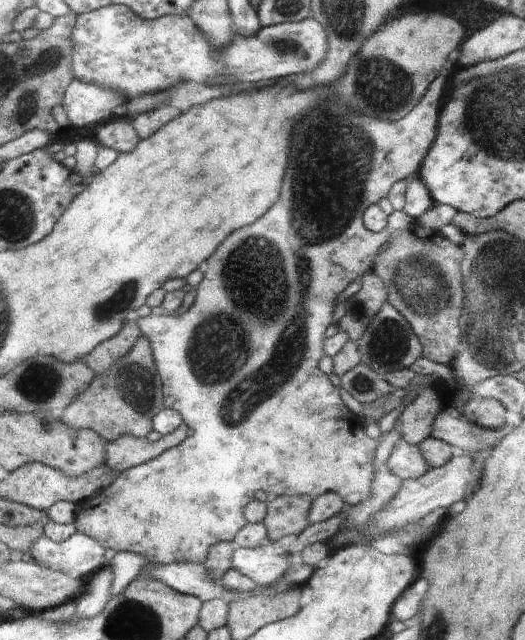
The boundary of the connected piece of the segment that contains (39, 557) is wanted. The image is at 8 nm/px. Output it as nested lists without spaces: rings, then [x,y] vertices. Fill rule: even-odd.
[[[75,532],[61,542],[51,541],[42,534],[27,545],[24,555],[20,557],[35,561],[40,566],[55,567],[59,571],[77,571],[81,575],[89,575],[103,567],[103,563],[108,563],[100,542],[83,532]]]

